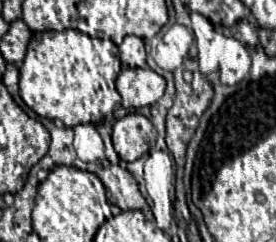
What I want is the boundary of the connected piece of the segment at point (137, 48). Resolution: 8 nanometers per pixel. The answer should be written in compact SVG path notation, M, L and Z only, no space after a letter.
M129 35L125 41L119 45L119 59L123 69L137 69L137 67L147 67L145 63L145 45L143 39Z

